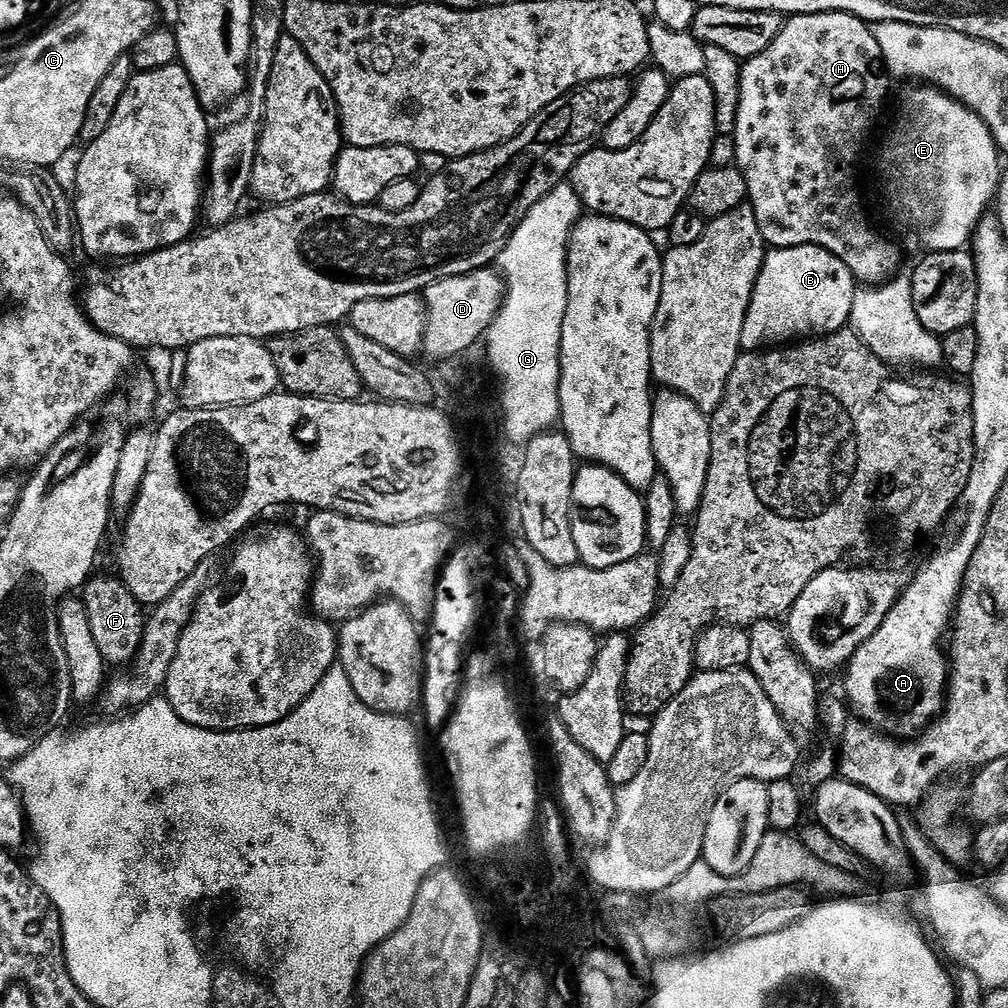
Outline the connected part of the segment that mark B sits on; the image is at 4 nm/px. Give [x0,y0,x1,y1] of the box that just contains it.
[741,244,858,350]

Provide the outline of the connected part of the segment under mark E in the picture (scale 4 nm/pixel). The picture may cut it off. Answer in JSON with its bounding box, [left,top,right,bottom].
[880,86,1002,253]

